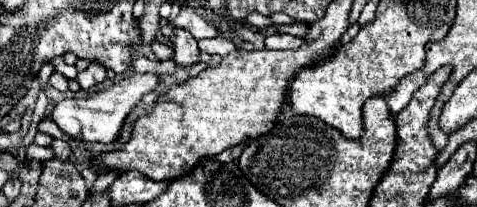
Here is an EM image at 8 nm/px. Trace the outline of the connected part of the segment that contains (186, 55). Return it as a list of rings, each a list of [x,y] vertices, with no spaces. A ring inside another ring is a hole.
[[[179,29],[177,31],[177,37],[175,37],[175,57],[173,61],[179,65],[179,67],[191,67],[191,65],[197,65],[201,59],[199,59],[199,47],[197,47],[197,41],[193,39],[191,33]]]

